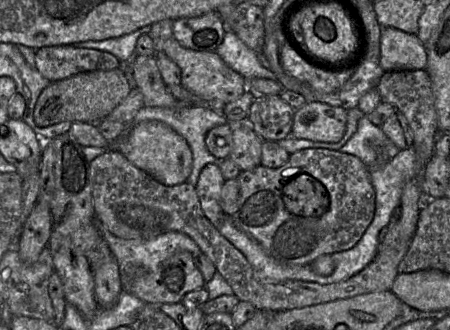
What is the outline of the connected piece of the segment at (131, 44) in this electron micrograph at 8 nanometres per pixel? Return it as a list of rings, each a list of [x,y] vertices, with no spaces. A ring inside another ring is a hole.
[[[151,26],[141,27],[129,34],[100,41],[84,41],[73,44],[80,48],[93,48],[110,52],[123,63],[130,63],[136,55],[136,43],[140,36],[149,34]]]

